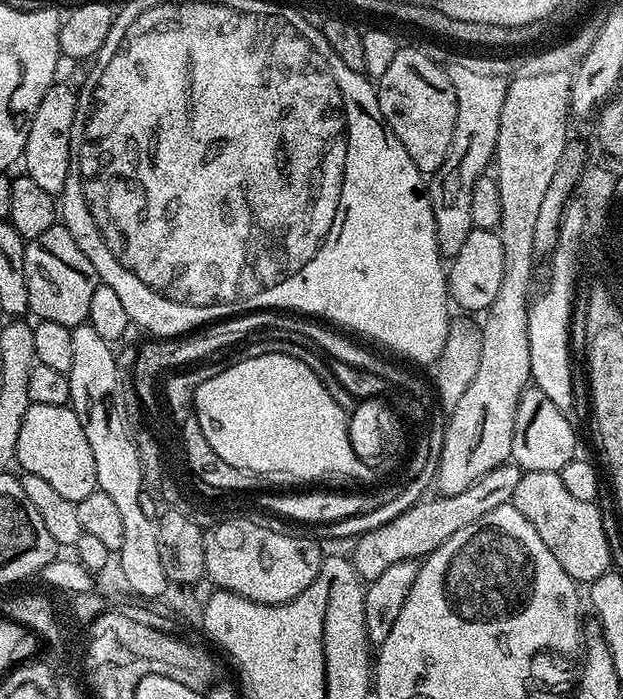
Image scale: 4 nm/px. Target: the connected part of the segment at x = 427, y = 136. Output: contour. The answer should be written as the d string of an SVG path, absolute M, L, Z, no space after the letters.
M397 47L386 74L375 85L378 106L388 128L406 146L410 162L422 174L431 174L446 162L450 142L454 138L456 95L452 80L443 67L439 68L420 48Z

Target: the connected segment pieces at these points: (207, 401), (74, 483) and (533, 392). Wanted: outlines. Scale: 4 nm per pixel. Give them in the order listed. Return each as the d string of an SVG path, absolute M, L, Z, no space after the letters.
M271 352L231 364L226 370L214 374L214 378L206 378L206 382L196 387L191 407L196 408L194 417L214 453L230 466L244 472L266 478L272 471L277 471L278 474L318 476L322 480L330 476L361 476L368 480L372 476L373 465L361 461L350 444L349 413L338 406L318 374L314 374L314 370L310 370L310 366L298 358Z
M68 404L28 405L26 418L22 418L22 430L18 430L15 463L21 464L24 472L38 474L38 478L58 490L62 498L75 504L97 491L94 453L90 451L90 442L86 442L86 430L82 430L82 422L78 422L76 411Z
M535 386L525 388L514 414L511 463L524 472L542 470L560 473L567 463L577 459L576 432L564 416L567 416L565 409L554 406L554 402L550 402L542 390Z

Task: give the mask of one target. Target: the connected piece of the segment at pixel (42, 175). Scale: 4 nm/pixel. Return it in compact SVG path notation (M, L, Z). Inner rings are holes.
M53 82L46 94L42 94L42 102L38 102L38 110L34 110L34 118L26 134L22 157L23 171L54 198L59 197L66 186L66 174L74 167L70 150L70 130L74 126L76 93L77 89L67 82Z

